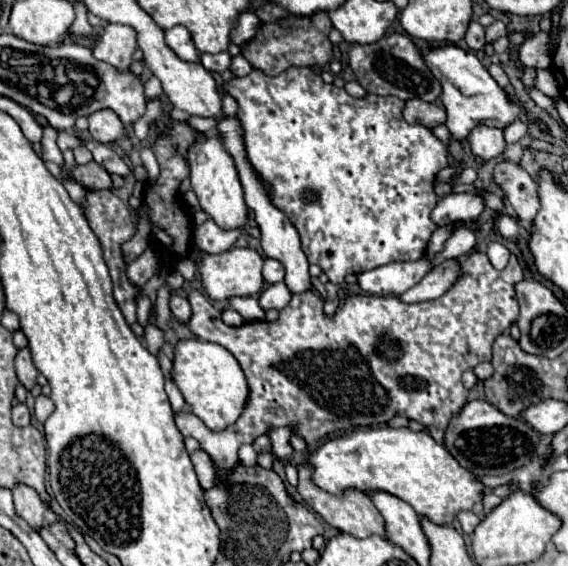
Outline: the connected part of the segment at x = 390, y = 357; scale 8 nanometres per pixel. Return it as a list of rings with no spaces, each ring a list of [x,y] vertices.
[[[473,251],[459,263],[459,277],[451,289],[433,301],[409,305],[401,303],[397,297],[349,295],[337,315],[329,319],[323,313],[323,301],[313,291],[305,291],[301,295],[293,295],[289,305],[279,311],[277,321],[249,321],[241,327],[225,325],[221,311],[217,311],[203,293],[193,289],[189,293],[189,303],[193,307],[189,329],[199,339],[217,343],[235,355],[247,377],[251,393],[239,419],[221,431],[207,429],[207,425],[191,411],[183,411],[175,417],[177,427],[185,437],[195,437],[201,443],[201,449],[209,453],[221,471],[233,471],[237,467],[237,451],[243,443],[251,443],[273,427],[285,427],[291,423],[299,427],[297,435],[309,445],[339,429],[381,427],[395,415],[415,419],[423,427],[435,425],[445,431],[449,421],[457,417],[467,403],[465,387],[461,383],[463,371],[477,367],[481,361],[491,361],[493,341],[515,323],[519,307],[513,287],[521,279],[523,271],[515,255],[511,255],[503,271],[497,271],[485,253]]]

